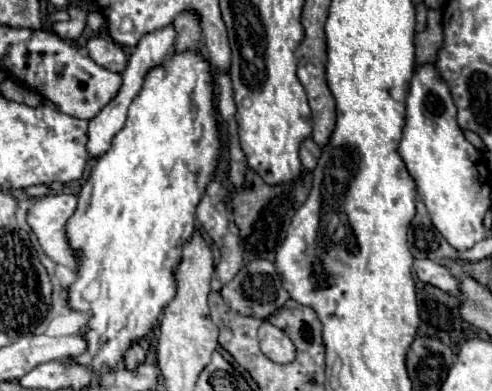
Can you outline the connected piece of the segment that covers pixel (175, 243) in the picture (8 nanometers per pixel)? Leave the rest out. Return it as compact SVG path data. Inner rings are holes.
M193 52L173 54L165 66L157 66L145 76L143 90L129 106L123 130L115 134L111 150L95 160L91 176L81 188L77 210L65 224L67 242L77 252L77 280L67 288L67 304L75 312L91 316L83 332L87 350L67 362L91 372L105 366L115 368L123 362L125 352L155 328L163 308L175 298L171 272L179 262L183 244L193 234L195 208L211 180L217 156L219 134L213 118L209 64Z

